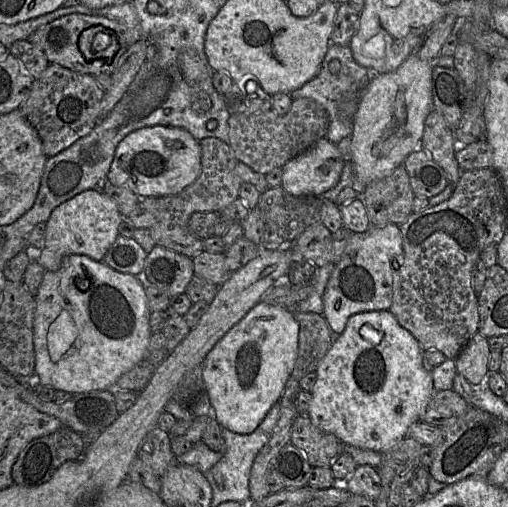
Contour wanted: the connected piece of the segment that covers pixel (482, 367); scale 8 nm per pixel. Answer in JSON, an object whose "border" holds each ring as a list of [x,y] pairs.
{"border":[[[476,332],[455,358],[457,373],[474,385],[480,384],[484,376],[487,382],[489,356],[488,338]]]}

